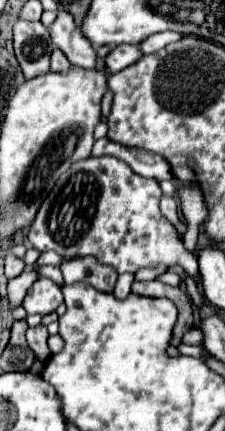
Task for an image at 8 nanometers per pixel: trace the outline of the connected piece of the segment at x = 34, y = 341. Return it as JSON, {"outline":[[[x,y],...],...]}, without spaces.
{"outline":[[[37,325],[37,327],[29,327],[27,329],[27,343],[29,347],[35,351],[39,361],[47,361],[51,357],[51,351],[47,347],[47,327],[45,325]]]}

